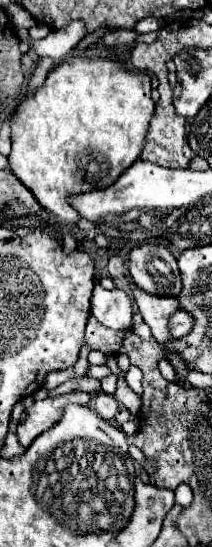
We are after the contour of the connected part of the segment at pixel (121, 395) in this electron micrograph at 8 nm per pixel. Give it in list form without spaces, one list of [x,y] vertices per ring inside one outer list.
[[[118,377],[115,398],[124,405],[131,414],[137,415],[141,409],[142,397],[137,395],[127,384],[124,377]]]

